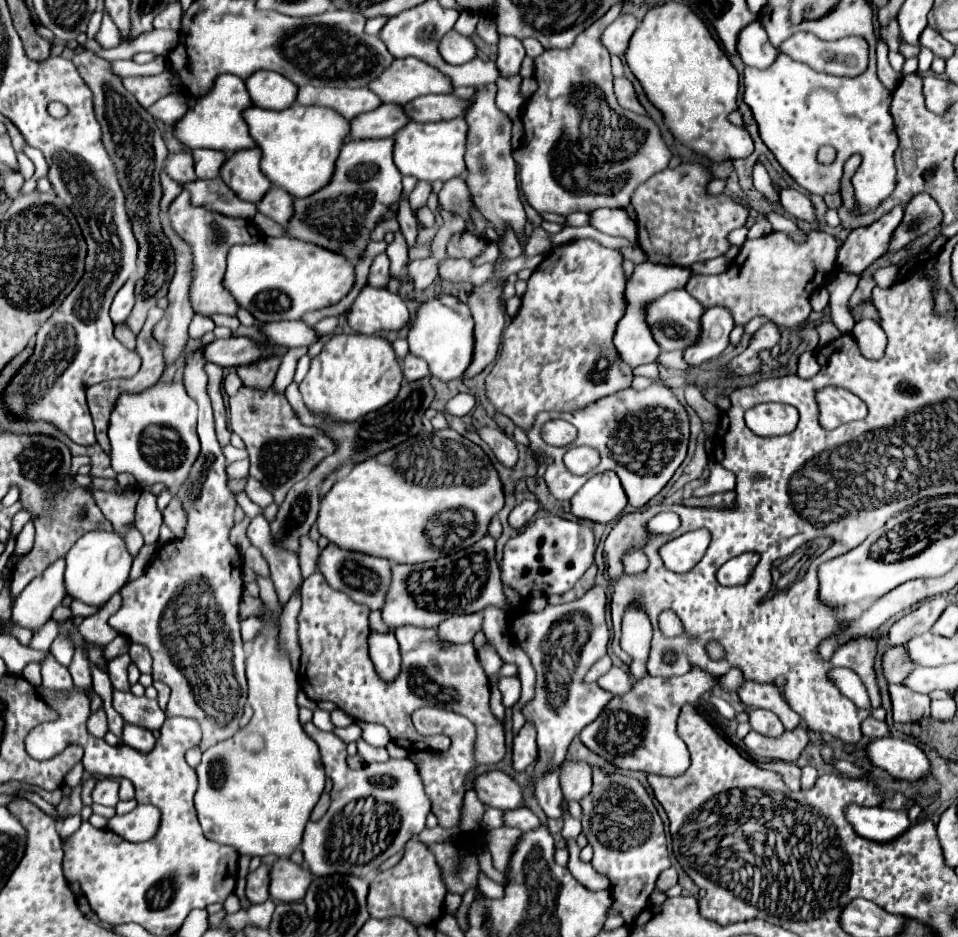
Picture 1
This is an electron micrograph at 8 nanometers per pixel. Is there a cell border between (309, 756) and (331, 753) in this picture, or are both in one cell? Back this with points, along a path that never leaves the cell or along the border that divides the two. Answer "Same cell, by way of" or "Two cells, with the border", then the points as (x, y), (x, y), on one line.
Two cells, with the border (303, 725), (306, 734), (319, 746), (321, 761), (327, 777)

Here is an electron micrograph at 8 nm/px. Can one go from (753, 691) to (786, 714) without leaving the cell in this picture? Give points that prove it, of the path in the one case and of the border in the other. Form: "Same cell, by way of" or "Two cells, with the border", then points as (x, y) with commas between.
Same cell, by way of (766, 703)

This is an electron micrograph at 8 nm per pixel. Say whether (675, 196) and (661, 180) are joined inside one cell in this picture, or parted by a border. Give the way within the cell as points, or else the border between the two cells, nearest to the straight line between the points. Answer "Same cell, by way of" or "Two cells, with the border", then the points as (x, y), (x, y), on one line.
Same cell, by way of (668, 186)

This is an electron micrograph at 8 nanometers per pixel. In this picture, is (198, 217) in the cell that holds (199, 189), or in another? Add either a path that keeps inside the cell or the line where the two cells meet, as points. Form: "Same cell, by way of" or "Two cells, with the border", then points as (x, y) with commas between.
Two cells, with the border (183, 191), (188, 192), (193, 207), (201, 206), (214, 212), (220, 212), (224, 216), (241, 218), (252, 222)

